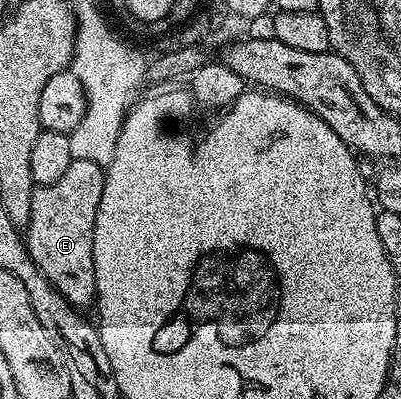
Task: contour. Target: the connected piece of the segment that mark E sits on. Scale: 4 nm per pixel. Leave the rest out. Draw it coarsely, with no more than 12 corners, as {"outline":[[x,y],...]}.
{"outline":[[103,166],[39,185],[26,249],[75,307],[96,301]]}

